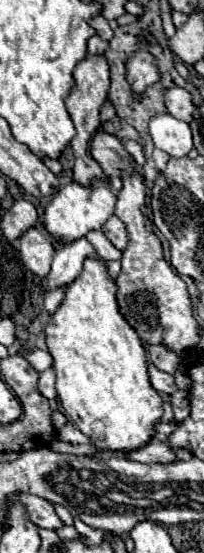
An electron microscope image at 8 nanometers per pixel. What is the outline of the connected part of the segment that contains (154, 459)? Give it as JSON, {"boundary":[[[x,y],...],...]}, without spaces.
{"boundary":[[[177,421],[169,423],[159,423],[155,427],[157,435],[141,449],[125,453],[125,457],[139,461],[139,463],[173,463],[177,461],[177,449],[169,445],[169,435],[175,431]]]}

